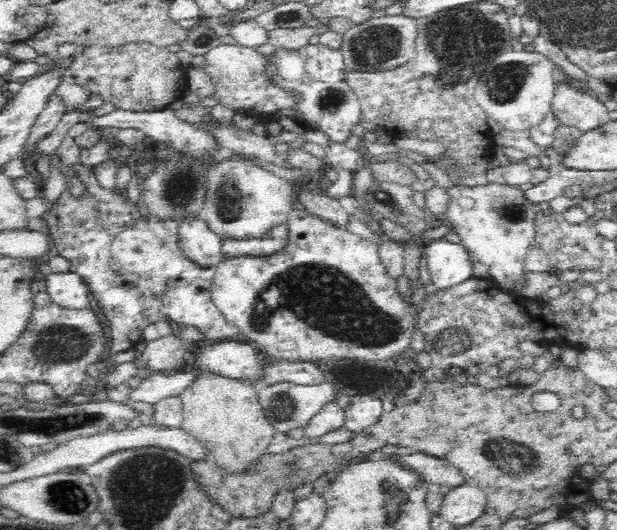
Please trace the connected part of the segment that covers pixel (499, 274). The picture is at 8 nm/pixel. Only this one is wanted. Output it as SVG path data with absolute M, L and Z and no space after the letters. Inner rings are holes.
M488 182L486 185L467 186L464 189L451 186L448 188L448 192L452 194L453 199L448 212L443 216L441 222L454 225L454 229L460 237L460 243L464 245L474 259L486 265L490 279L494 280L498 287L507 292L515 293L513 291L513 283L524 271L524 258L533 243L535 234L533 221L534 214L538 213L537 207L524 200L522 190L507 184L500 185Z

